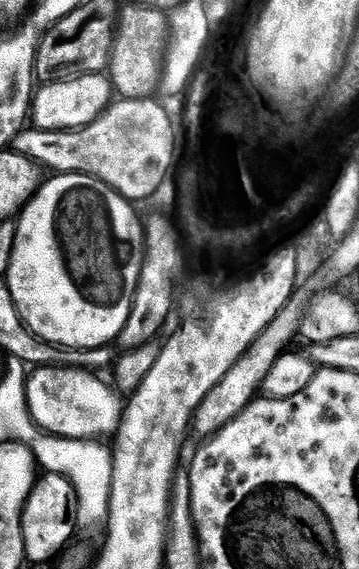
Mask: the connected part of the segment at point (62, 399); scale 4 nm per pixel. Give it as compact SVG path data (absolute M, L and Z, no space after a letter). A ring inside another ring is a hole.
M78 368L33 369L26 381L25 407L35 424L52 436L97 442L106 438L102 436L113 437L122 424L124 400L102 378L98 374L81 372Z

